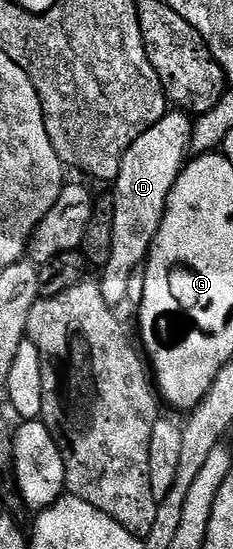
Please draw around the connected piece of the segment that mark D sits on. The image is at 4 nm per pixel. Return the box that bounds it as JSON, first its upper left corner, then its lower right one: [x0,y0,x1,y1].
[100,112,191,307]

